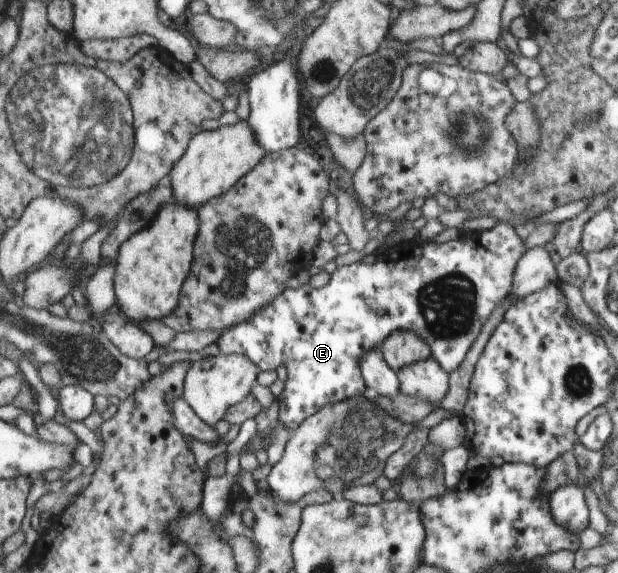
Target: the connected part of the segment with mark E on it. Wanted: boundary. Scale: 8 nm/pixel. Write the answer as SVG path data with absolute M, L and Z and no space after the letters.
M498 222L496 226L483 231L474 231L462 233L461 237L457 240L450 240L445 243L428 243L424 246L398 246L398 248L390 248L384 252L382 260L375 260L374 264L365 264L362 261L350 265L343 265L336 267L335 271L331 274L331 279L326 286L315 289L308 282L295 284L288 287L283 293L280 293L270 305L264 309L258 309L247 321L241 322L239 325L232 327L226 331L220 339L217 340L216 345L221 349L222 354L245 354L252 362L260 363L260 370L274 370L278 367L287 368L287 379L282 393L278 397L279 401L279 422L287 426L294 432L302 421L306 421L314 413L318 412L324 406L349 399L350 397L357 397L362 395L366 386L363 375L360 372L358 359L364 352L372 348L382 346L382 342L386 340L390 333L396 332L398 329L411 330L417 335L420 335L431 346L432 357L434 357L449 374L456 370L460 363L464 360L468 349L474 344L474 340L478 336L480 329L484 326L486 320L492 310L496 308L496 304L500 304L508 294L510 288L513 288L513 280L515 278L517 266L520 260L525 256L527 246L525 240L522 239L514 227L508 223Z

